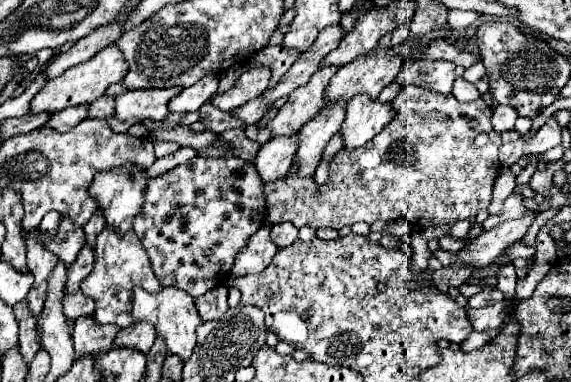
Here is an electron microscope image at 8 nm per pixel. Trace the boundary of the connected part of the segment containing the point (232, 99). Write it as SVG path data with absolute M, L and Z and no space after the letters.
M252 67L236 81L234 89L230 89L228 93L222 93L222 95L214 95L212 103L222 111L230 111L232 107L240 107L240 105L248 103L250 99L260 97L268 87L270 77L272 77L270 67Z

